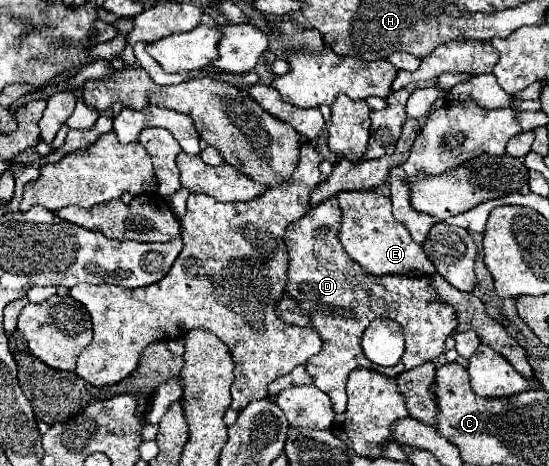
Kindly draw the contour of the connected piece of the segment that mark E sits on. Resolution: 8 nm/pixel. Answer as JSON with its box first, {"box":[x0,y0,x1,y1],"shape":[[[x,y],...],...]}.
{"box":[336,191,436,277],"shape":[[[342,191],[336,195],[342,209],[342,229],[340,241],[346,253],[374,275],[406,275],[424,277],[432,275],[436,269],[424,255],[422,247],[410,239],[410,233],[402,229],[392,217],[390,197],[376,191]]]}

